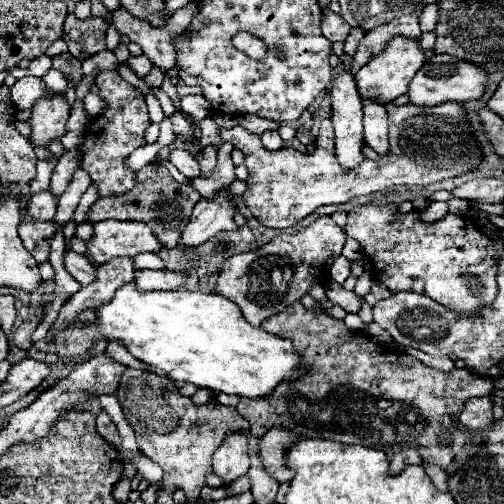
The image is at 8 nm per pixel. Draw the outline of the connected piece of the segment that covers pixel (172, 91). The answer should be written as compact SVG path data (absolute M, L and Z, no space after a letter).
M165 73L165 77L164 77L163 83L161 85L161 89L170 97L170 99L172 100L173 105L175 106L177 111L181 112L182 115L185 117L185 114L183 114L183 112L181 110L180 98L178 96L176 88L171 83L171 80L168 77L167 73Z

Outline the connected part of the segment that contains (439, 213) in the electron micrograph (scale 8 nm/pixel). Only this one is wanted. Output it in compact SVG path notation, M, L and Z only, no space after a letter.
M434 201L424 210L419 211L419 218L424 222L435 222L443 218L449 212L447 201Z

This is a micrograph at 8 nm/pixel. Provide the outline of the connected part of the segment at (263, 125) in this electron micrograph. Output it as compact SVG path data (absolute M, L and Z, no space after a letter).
M253 114L239 116L239 124L241 124L243 128L249 128L251 132L255 132L255 134L259 134L259 136L261 136L265 130L279 130L279 126L281 126L281 124L277 124L277 122L271 122L271 120L253 116Z

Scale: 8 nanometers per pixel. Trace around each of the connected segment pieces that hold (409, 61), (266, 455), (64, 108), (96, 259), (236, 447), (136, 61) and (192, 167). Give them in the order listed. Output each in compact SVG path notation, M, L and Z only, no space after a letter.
M395 36L395 40L391 40L391 44L387 44L387 52L373 56L365 64L365 68L359 68L359 72L355 74L361 98L367 98L367 96L379 98L383 104L395 100L397 96L407 92L411 78L423 66L423 62L425 62L425 52L423 52L419 40L407 40L407 36Z
M271 428L267 430L259 440L259 458L263 460L263 466L267 468L267 474L273 476L277 482L289 482L293 472L285 470L285 448L291 446L299 436L283 430L283 428Z
M53 94L51 98L41 98L31 106L31 116L27 124L31 126L31 144L37 148L47 148L49 142L61 140L67 132L67 118L71 106L65 94Z
M103 220L93 224L93 236L87 242L85 256L91 264L99 266L117 256L133 258L141 252L155 252L159 248L161 242L147 224L131 220Z
M229 432L221 446L213 454L213 472L223 478L225 484L239 476L245 476L249 462L249 432Z
M129 56L129 60L127 60L127 64L129 64L129 68L137 74L137 76L145 76L149 70L151 70L151 60L147 58L147 56Z
M175 148L175 150L171 150L171 154L169 154L169 162L171 162L181 174L185 174L187 178L195 178L195 176L199 176L199 164L197 164L195 158L193 158L187 150L183 150L183 148Z

